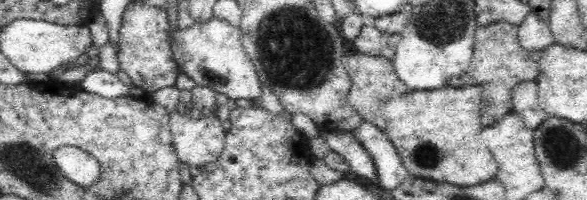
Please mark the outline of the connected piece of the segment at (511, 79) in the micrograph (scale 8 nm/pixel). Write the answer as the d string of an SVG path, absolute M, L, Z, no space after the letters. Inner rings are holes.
M495 22L478 26L474 35L473 57L467 71L451 79L453 87L463 85L480 86L482 95L481 123L493 125L497 119L512 111L511 91L517 83L535 80L539 64L534 62L530 51L523 49L517 41L517 28L507 22Z

